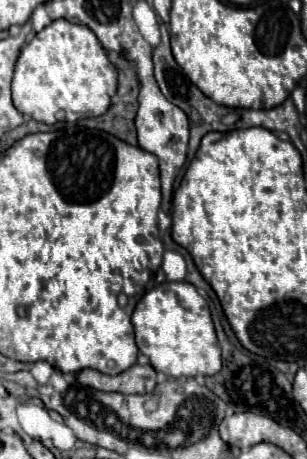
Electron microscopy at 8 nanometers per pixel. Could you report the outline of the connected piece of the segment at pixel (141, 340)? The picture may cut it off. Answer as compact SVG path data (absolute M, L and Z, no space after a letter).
M188 281L162 283L148 291L132 313L136 345L150 359L150 365L166 377L196 377L216 375L222 367L220 345L212 325L212 315L206 299Z

